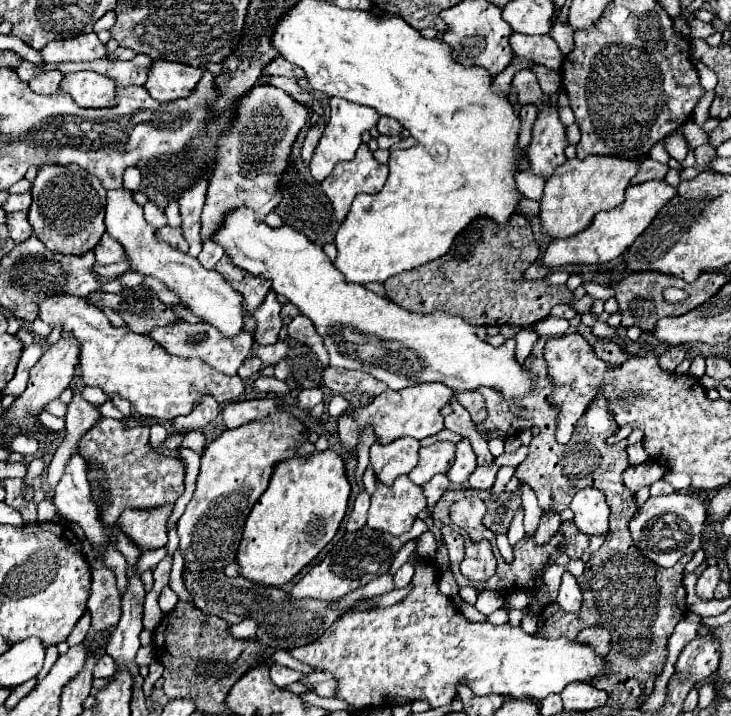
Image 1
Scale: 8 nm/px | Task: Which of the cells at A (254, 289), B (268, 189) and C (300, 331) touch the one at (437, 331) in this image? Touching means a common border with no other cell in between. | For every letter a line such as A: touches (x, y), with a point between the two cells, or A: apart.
A: touches (249, 272)
B: touches (233, 212)
C: touches (318, 334)

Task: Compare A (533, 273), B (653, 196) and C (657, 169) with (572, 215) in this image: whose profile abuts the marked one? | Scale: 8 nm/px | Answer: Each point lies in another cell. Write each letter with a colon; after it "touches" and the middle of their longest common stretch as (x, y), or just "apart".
A: apart
B: touches (592, 217)
C: touches (638, 171)

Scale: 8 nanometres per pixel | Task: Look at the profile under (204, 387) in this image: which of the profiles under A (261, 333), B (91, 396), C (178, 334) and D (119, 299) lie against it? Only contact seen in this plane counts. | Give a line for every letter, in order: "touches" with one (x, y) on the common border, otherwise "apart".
A: apart
B: touches (96, 386)
C: touches (189, 358)
D: touches (135, 332)

